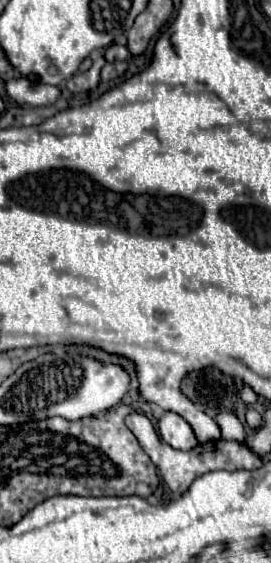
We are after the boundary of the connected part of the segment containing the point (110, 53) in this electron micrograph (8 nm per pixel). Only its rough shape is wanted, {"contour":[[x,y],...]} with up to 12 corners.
{"contour":[[109,45],[105,49],[107,61],[125,61],[129,55],[123,45]]}

